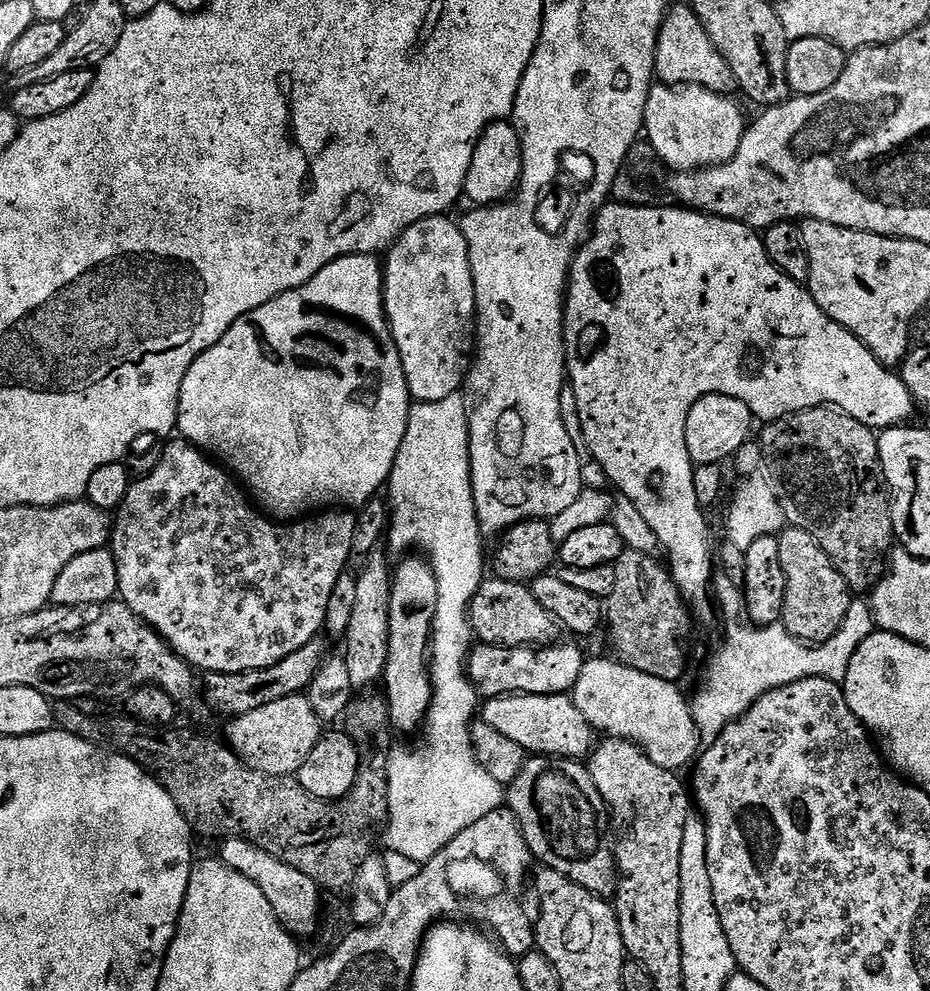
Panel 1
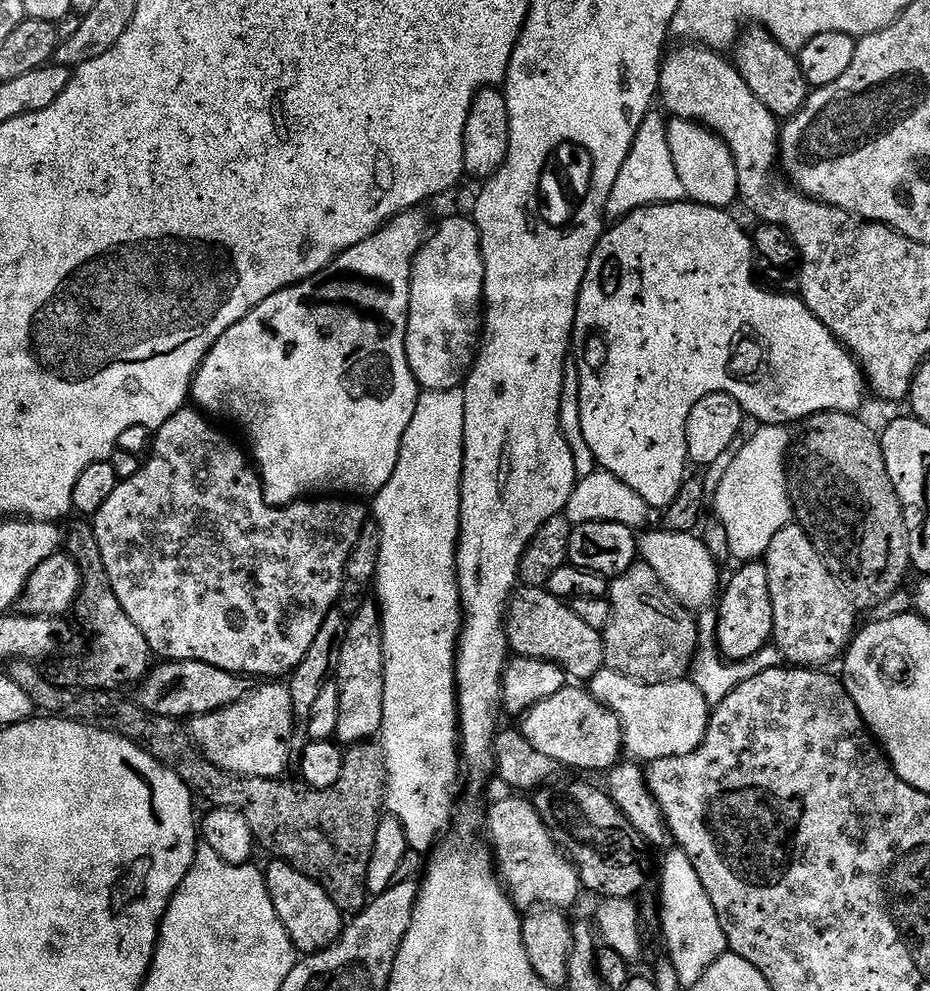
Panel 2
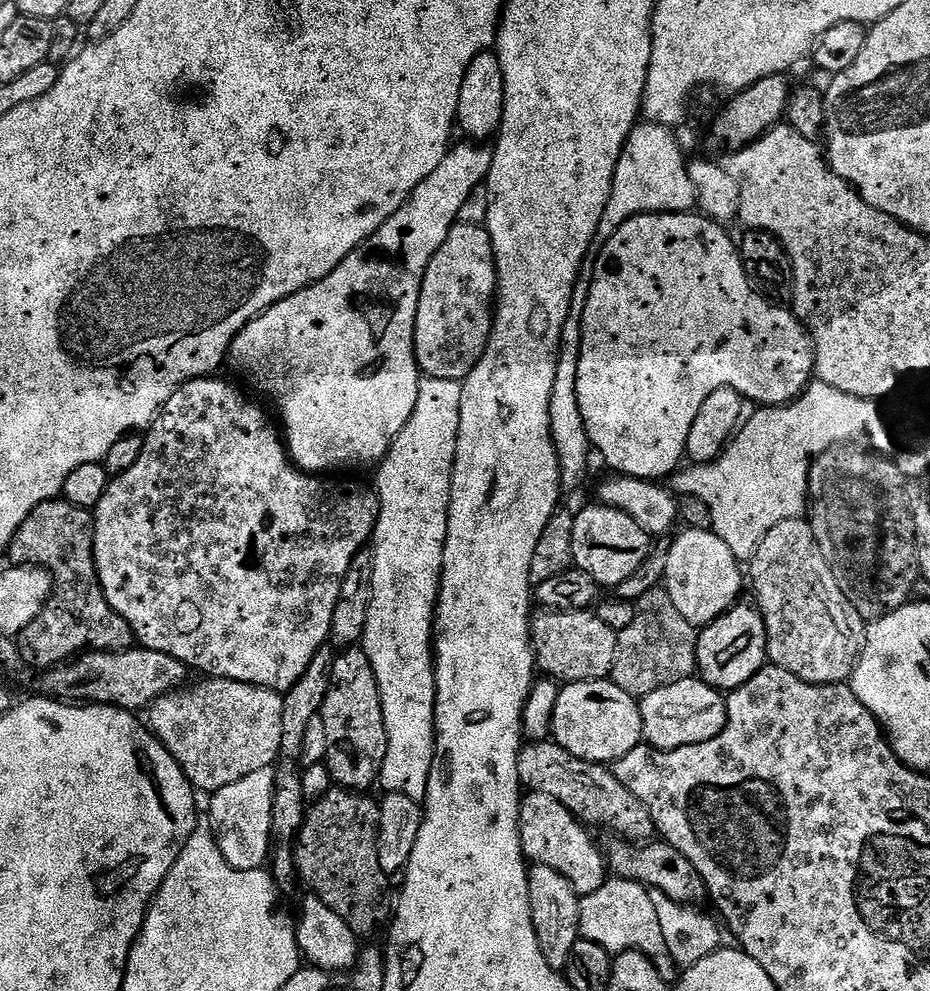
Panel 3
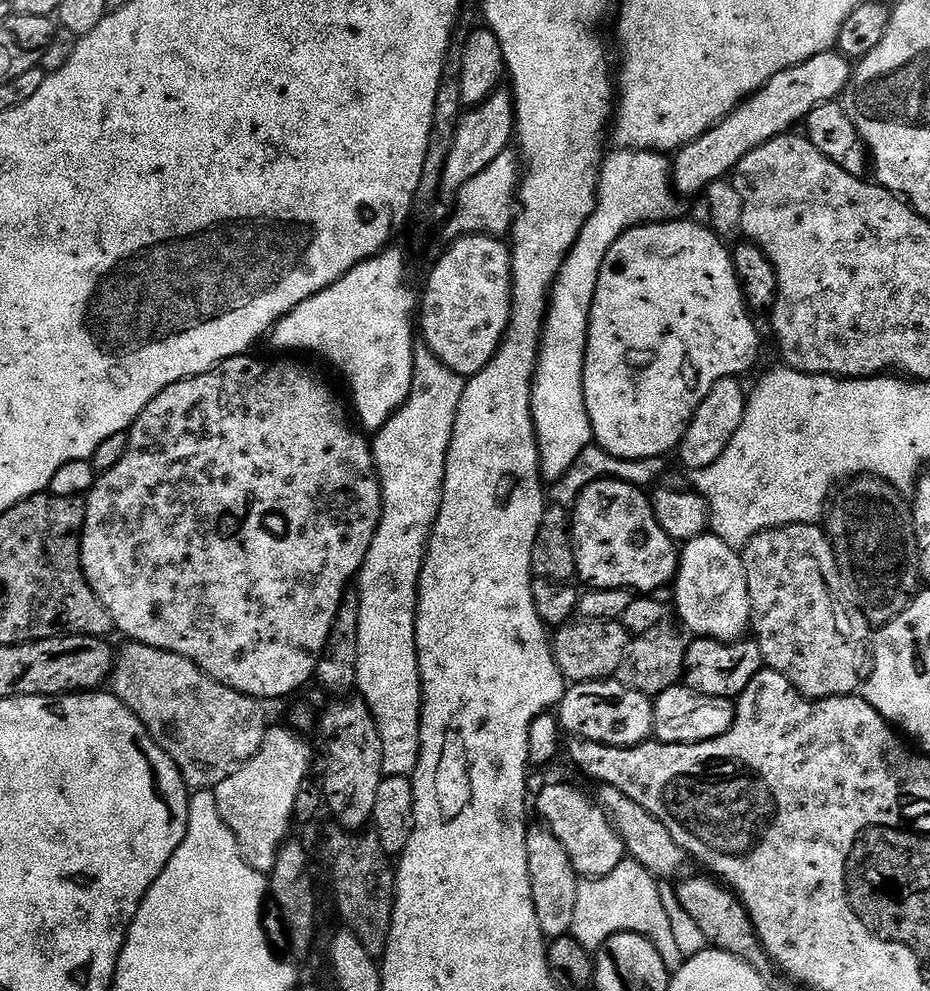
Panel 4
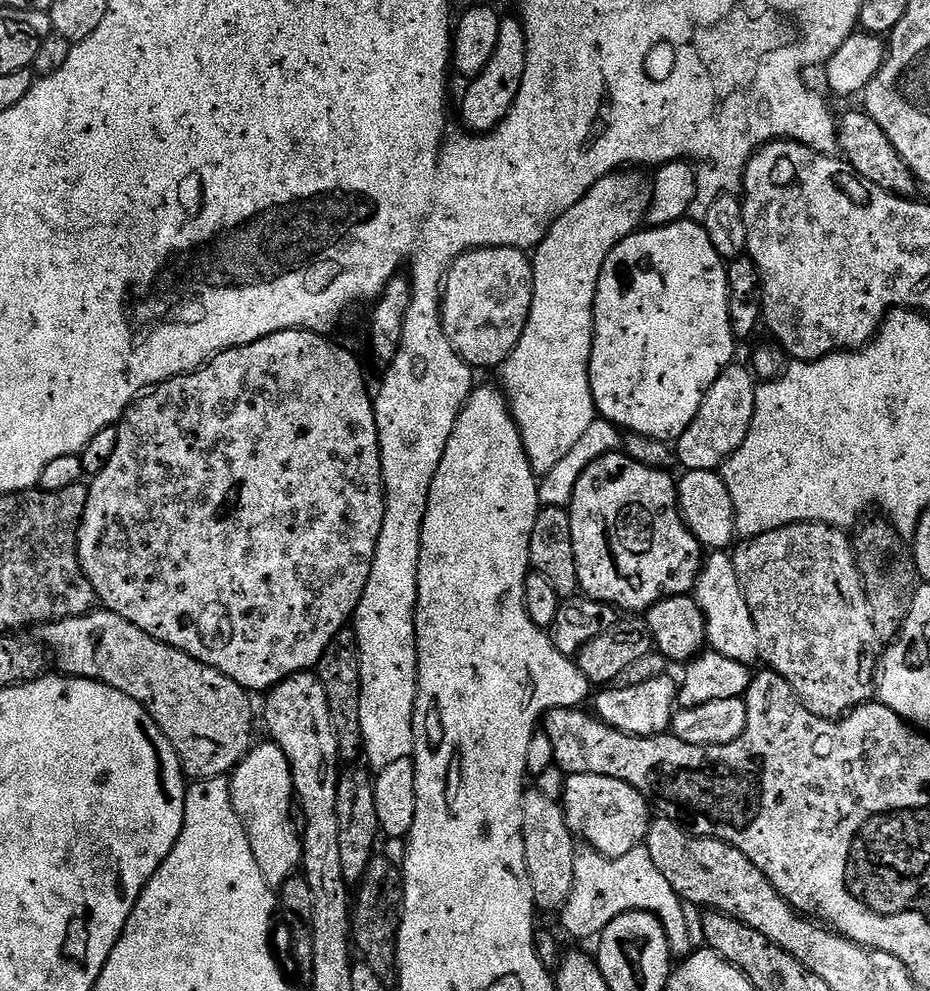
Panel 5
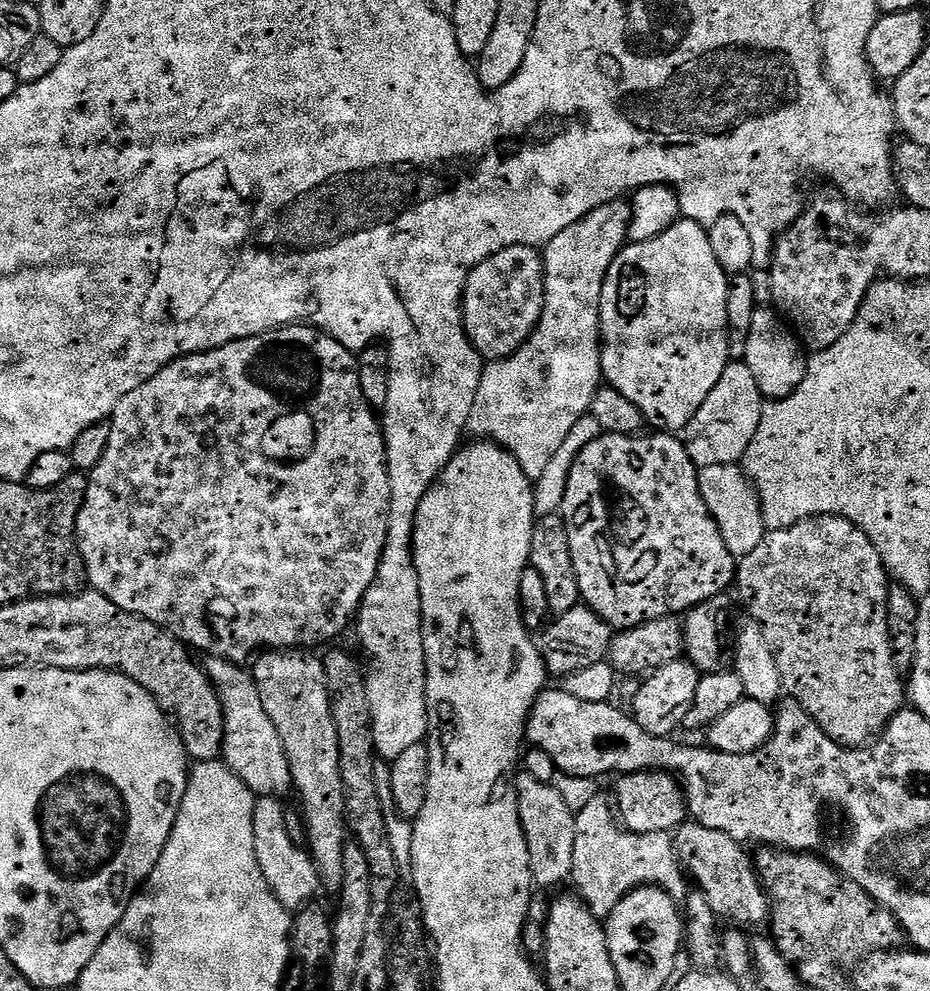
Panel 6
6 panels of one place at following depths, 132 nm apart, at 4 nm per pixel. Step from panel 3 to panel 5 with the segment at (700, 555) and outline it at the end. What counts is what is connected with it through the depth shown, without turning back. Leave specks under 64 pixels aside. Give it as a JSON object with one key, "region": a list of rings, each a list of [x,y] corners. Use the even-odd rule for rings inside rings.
{"region":[[[713,551],[705,559],[704,566],[700,570],[700,577],[696,579],[694,595],[696,605],[706,618],[706,634],[711,651],[726,654],[726,658],[734,658],[734,662],[755,665],[760,660],[758,630],[754,627],[754,618],[750,614],[746,594],[738,582],[734,562],[727,551]]]}

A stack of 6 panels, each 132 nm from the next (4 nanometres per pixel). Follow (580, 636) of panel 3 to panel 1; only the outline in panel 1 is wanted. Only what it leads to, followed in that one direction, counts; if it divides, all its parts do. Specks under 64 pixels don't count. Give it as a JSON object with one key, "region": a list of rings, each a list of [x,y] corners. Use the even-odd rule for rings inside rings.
{"region":[[[495,578],[485,579],[480,589],[474,594],[468,611],[475,639],[482,644],[493,644],[499,648],[526,648],[529,646],[547,646],[561,639],[560,623],[552,617],[550,610],[542,607],[542,602],[534,598],[531,587],[518,582],[506,582]]]}

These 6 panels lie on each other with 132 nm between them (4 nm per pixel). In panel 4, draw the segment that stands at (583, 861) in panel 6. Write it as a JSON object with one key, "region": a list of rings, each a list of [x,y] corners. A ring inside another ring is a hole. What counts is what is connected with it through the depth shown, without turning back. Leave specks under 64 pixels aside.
{"region":[[[626,858],[610,874],[595,878],[584,878],[578,886],[578,903],[574,905],[574,922],[571,936],[582,946],[590,950],[598,950],[614,934],[633,932],[642,934],[662,954],[662,962],[666,962],[669,973],[677,972],[685,962],[682,950],[674,939],[674,929],[670,926],[670,918],[666,914],[666,906],[662,906],[660,893],[661,881],[652,876],[637,860]]]}

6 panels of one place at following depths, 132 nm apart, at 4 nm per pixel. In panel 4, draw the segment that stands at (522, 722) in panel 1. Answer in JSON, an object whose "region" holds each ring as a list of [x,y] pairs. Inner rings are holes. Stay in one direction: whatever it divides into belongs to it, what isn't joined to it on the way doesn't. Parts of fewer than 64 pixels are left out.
{"region":[[[615,678],[591,680],[571,685],[565,691],[558,705],[558,719],[569,737],[633,748],[653,735],[654,700],[646,693],[627,688]]]}

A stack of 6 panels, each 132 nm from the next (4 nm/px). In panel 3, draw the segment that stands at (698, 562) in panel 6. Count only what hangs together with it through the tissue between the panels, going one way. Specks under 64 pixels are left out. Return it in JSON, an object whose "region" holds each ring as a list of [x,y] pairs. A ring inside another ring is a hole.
{"region":[[[593,502],[589,508],[577,511],[575,517],[573,565],[590,574],[590,578],[605,589],[615,590],[619,584],[626,582],[626,578],[630,578],[630,574],[634,574],[634,570],[646,562],[648,553],[652,551],[653,537],[622,510]]]}

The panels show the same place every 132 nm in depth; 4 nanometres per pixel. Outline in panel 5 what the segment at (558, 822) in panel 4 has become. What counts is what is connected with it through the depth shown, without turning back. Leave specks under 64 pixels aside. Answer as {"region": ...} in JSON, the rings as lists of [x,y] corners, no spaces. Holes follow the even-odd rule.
{"region":[[[602,774],[568,776],[563,786],[562,807],[573,836],[579,838],[598,854],[611,860],[622,858],[622,854],[630,854],[630,850],[641,847],[647,841],[648,831],[652,829],[654,819],[650,802],[641,792],[634,790],[634,786],[630,786],[628,782],[622,782],[618,778],[606,778]]]}

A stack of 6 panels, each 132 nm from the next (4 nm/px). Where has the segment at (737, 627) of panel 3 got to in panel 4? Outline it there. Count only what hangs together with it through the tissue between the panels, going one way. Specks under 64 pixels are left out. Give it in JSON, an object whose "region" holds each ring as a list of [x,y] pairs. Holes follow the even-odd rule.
{"region":[[[696,638],[685,650],[683,683],[692,691],[703,696],[713,696],[723,700],[738,698],[750,686],[750,682],[765,667],[762,650],[755,639],[741,638],[735,642]]]}

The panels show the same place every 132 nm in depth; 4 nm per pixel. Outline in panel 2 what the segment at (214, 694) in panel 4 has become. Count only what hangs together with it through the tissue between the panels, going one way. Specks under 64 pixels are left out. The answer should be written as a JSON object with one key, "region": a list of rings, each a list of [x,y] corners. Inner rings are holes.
{"region":[[[264,682],[261,688],[253,687],[247,696],[222,710],[214,710],[209,716],[194,716],[190,720],[190,735],[200,752],[214,766],[223,772],[231,772],[241,778],[262,778],[274,780],[285,775],[288,759],[294,756],[292,733],[298,727],[294,714],[294,702],[290,702],[290,690],[284,682]]]}

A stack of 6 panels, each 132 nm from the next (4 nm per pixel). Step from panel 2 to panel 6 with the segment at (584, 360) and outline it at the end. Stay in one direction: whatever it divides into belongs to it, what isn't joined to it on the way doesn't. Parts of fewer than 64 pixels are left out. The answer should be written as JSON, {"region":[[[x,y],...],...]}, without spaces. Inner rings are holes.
{"region":[[[687,218],[677,220],[674,226],[670,226],[670,230],[658,234],[658,238],[650,238],[650,242],[629,243],[614,258],[614,262],[606,274],[606,282],[602,286],[600,370],[603,379],[620,392],[624,398],[628,398],[641,411],[649,425],[656,424],[652,426],[660,430],[667,430],[672,434],[687,428],[690,418],[694,418],[694,414],[698,414],[698,406],[702,406],[702,402],[706,402],[706,394],[710,394],[710,390],[714,390],[714,385],[718,383],[718,378],[722,378],[722,370],[726,370],[726,366],[730,362],[728,323],[726,322],[726,290],[729,279],[728,273],[722,270],[722,266],[718,266],[718,258],[714,258],[714,249],[710,246],[707,227]]]}

